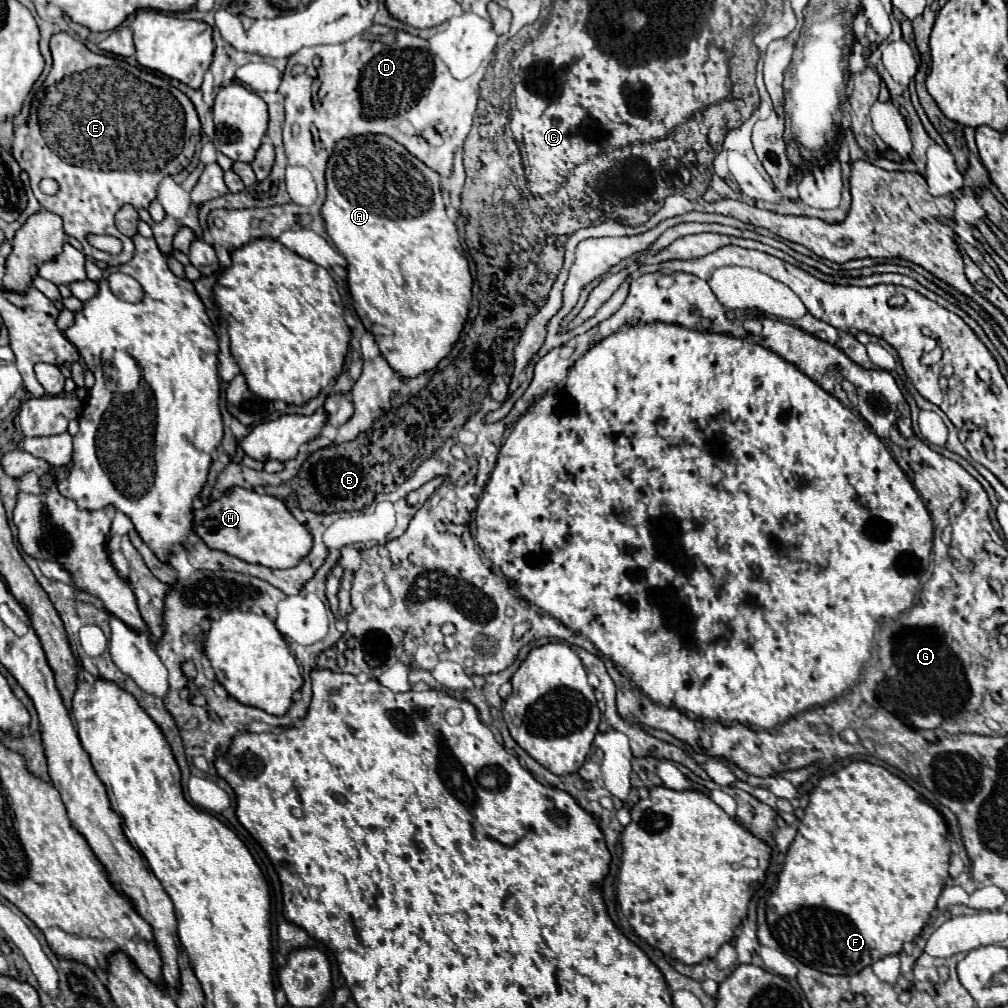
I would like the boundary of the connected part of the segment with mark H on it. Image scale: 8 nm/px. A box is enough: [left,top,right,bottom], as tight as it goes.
[193,487,313,569]

